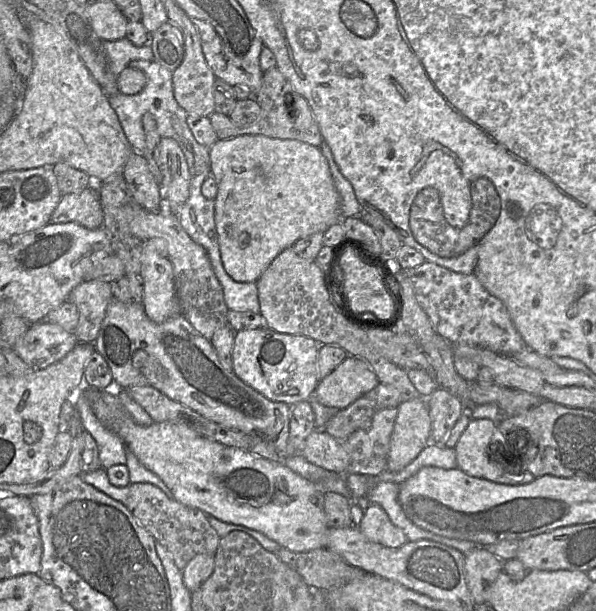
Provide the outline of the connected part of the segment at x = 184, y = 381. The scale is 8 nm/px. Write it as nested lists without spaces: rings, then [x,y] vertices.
[[[112,299],[93,346],[107,362],[117,388],[150,386],[223,427],[262,434],[264,440],[274,442],[283,462],[291,407],[267,399],[241,381],[233,370],[225,368],[211,341],[196,331],[182,314],[155,323],[145,313],[142,302],[123,303]]]

